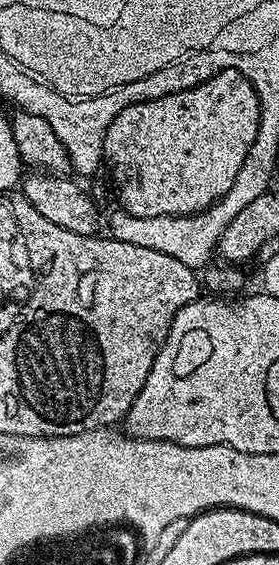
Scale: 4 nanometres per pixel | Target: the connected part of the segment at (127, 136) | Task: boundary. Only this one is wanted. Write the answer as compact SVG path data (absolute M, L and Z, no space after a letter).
M235 69L220 71L208 78L207 81L201 81L199 85L191 89L185 89L179 93L169 93L151 101L141 101L135 105L124 107L124 111L120 111L120 115L116 115L116 119L112 119L112 123L106 128L106 134L102 140L104 165L105 168L110 168L110 173L114 176L114 185L118 188L117 204L132 215L140 215L141 217L155 217L156 215L186 217L189 213L202 213L209 205L215 205L221 197L228 195L228 187L232 187L240 167L244 167L244 159L256 139L261 118L262 108L252 83L248 83L248 79Z

